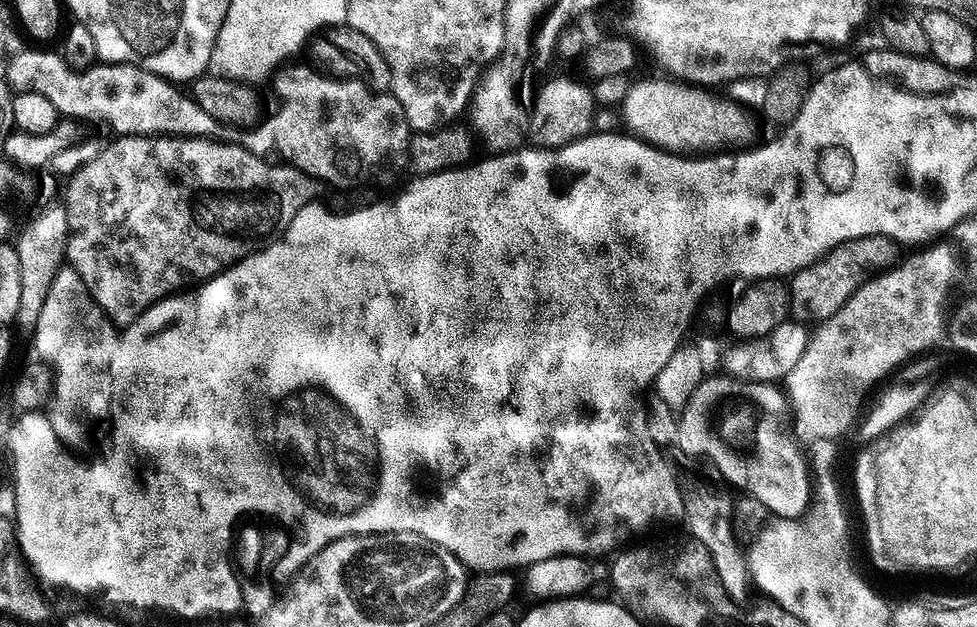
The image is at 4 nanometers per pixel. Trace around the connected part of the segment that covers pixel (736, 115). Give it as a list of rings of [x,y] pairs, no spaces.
[[[672,78],[663,79],[640,80],[637,84],[635,81],[629,87],[622,111],[631,135],[673,154],[704,154],[725,146],[743,145],[748,142],[743,140],[751,138],[748,116],[738,105],[711,96],[711,91]]]

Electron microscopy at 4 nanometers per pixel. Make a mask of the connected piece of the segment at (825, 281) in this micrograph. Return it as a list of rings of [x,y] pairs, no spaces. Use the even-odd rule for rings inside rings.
[[[863,236],[857,240],[847,240],[833,252],[826,253],[821,260],[791,277],[787,285],[791,319],[800,322],[803,316],[808,316],[808,312],[821,320],[830,319],[828,312],[832,313],[832,308],[842,310],[840,300],[846,303],[844,296],[850,299],[873,273],[887,269],[897,259],[896,251],[898,245],[889,236]]]

